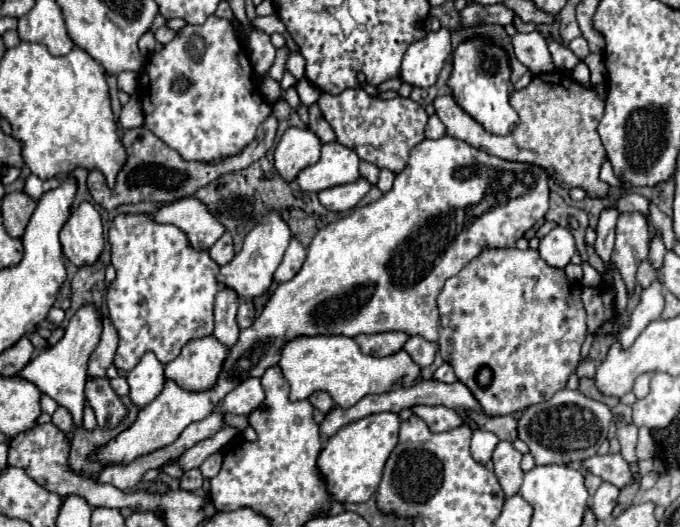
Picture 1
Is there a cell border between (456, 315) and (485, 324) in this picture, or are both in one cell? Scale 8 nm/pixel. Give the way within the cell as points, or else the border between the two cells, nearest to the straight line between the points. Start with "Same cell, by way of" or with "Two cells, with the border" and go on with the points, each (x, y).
Same cell, by way of (470, 327)

